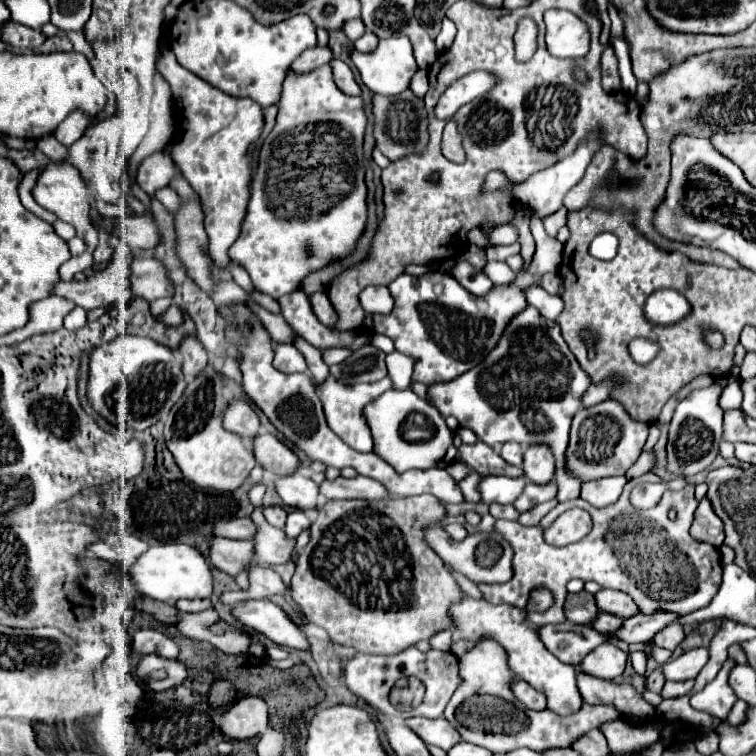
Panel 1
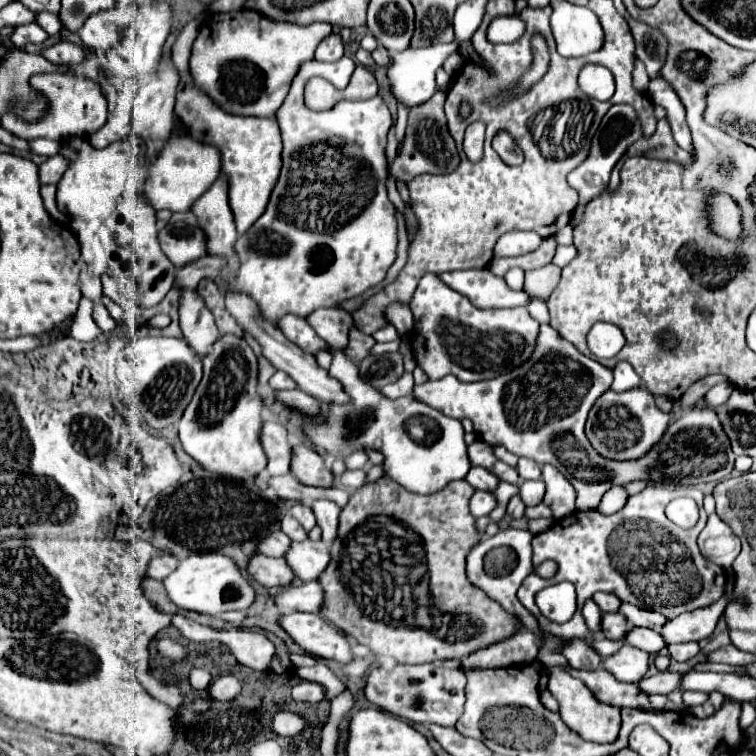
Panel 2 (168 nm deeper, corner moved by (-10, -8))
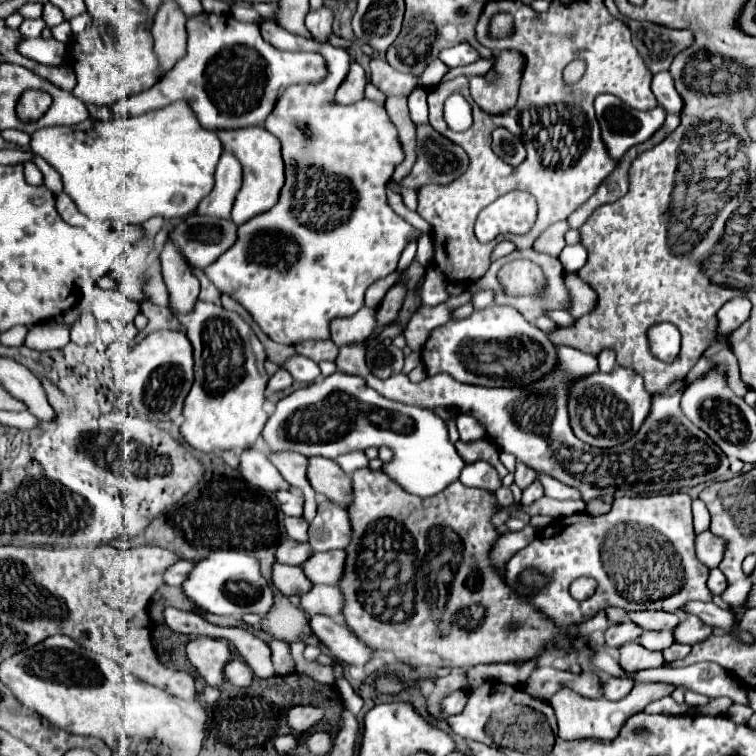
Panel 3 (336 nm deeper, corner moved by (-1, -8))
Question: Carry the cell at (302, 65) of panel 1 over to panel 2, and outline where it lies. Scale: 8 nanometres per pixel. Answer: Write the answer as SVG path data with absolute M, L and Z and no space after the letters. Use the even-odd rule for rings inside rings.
M330 34L326 40L322 40L322 44L316 48L316 60L318 62L338 62L344 54L342 48L342 40L336 34Z

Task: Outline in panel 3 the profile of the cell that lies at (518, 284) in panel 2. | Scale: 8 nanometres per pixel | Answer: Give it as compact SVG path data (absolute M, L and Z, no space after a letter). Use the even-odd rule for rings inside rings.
M486 290L486 291L479 291L473 294L471 302L476 310L482 310L491 305L494 300L493 292Z

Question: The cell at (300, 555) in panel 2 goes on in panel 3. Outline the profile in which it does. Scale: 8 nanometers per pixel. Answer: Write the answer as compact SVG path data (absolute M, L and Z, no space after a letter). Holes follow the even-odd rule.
M329 550L329 552L313 552L313 560L303 564L305 574L313 584L329 584L337 586L343 578L345 570L345 550Z

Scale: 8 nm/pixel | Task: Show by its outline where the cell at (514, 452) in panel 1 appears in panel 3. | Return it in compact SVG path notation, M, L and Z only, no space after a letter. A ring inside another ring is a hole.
M517 462L517 470L515 470L515 484L517 484L521 490L527 488L535 478L537 478L537 472L535 472L533 468L525 466L523 462Z

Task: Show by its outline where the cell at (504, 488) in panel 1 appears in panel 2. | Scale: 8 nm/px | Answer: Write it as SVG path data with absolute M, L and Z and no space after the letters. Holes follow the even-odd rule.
M526 480L520 484L518 494L526 506L536 506L544 498L544 482L542 480Z

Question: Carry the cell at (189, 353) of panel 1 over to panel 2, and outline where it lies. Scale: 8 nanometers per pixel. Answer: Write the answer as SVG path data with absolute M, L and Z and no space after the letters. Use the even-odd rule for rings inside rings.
M182 292L180 328L188 346L200 360L210 354L214 342L220 338L212 312L208 312L206 304L202 304L202 298L196 292Z

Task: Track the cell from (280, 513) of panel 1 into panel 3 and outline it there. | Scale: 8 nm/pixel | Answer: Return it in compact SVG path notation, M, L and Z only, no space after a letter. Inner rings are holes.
M297 516L285 518L285 528L287 528L289 538L307 542L307 528L309 528L309 522L307 522L303 516L301 516L301 518L297 518Z

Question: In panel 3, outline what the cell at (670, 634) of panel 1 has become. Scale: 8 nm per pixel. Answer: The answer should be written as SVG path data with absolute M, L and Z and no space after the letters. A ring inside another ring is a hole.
M673 644L667 650L663 650L663 656L665 656L665 662L673 662L673 660L685 658L689 652L691 652L691 646L687 646L687 644Z

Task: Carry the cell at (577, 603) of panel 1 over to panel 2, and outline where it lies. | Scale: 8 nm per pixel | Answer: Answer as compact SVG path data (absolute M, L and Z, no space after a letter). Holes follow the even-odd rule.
M606 612L602 614L602 622L600 622L600 630L606 638L610 640L620 640L626 636L626 632L630 630L630 624L626 624L626 618L618 612Z

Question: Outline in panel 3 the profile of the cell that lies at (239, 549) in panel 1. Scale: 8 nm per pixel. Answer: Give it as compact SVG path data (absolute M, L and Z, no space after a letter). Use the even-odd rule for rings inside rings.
M285 564L273 566L273 584L285 596L301 596L313 588L313 582L305 576L301 566L285 566Z

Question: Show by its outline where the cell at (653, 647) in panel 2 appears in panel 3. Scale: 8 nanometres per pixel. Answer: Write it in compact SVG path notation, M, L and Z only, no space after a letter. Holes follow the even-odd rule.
M645 632L645 636L641 636L639 640L641 644L645 644L645 648L653 648L653 650L665 650L675 642L673 632Z

